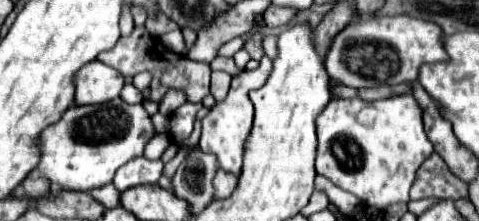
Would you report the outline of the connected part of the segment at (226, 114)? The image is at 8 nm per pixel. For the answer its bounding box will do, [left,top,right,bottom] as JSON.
[199,55,271,175]

